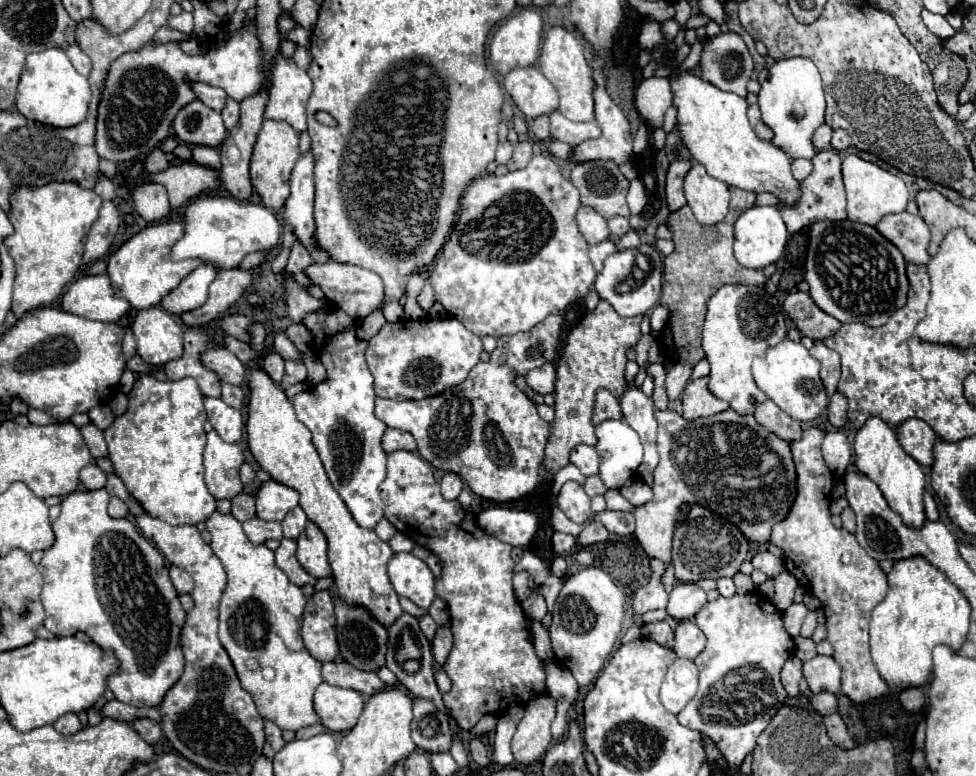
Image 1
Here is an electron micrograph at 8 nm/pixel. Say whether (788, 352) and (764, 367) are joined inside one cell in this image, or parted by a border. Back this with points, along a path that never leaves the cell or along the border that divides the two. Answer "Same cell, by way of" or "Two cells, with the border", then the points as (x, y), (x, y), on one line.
Same cell, by way of (788, 357), (767, 377)

